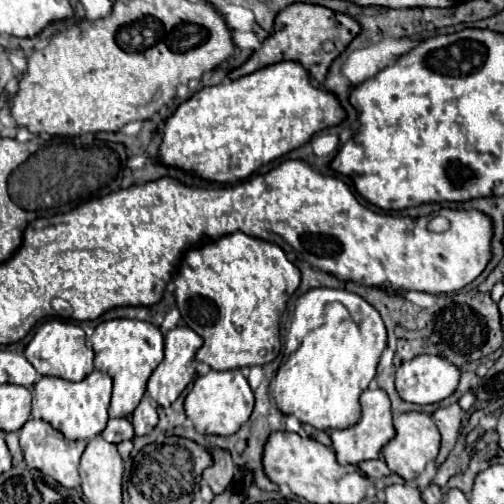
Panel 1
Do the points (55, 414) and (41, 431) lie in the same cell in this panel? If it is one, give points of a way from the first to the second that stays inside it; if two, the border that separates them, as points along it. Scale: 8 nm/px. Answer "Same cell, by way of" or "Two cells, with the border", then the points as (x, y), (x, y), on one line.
Two cells, with the border (31, 418), (50, 423), (66, 439), (86, 440), (87, 442)

